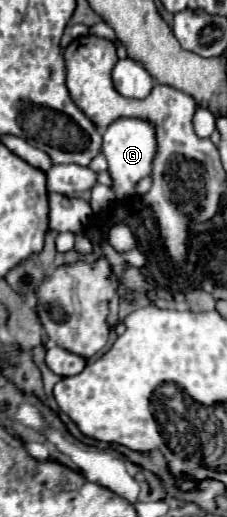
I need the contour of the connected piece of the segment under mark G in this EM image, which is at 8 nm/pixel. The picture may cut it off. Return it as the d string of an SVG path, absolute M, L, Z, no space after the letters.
M127 117L113 121L103 131L101 153L109 161L109 173L113 179L113 191L115 191L117 199L125 199L125 197L135 195L135 183L147 175L151 175L151 169L153 169L153 159L157 155L155 125L147 119L127 119Z

